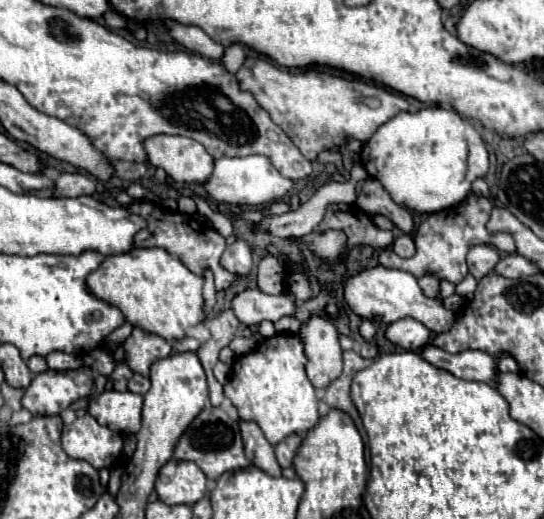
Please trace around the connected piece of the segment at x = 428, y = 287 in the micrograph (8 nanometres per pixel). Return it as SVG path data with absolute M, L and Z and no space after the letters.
M433 275L421 277L419 279L419 287L421 287L425 297L437 297L439 295L439 279L435 279Z

